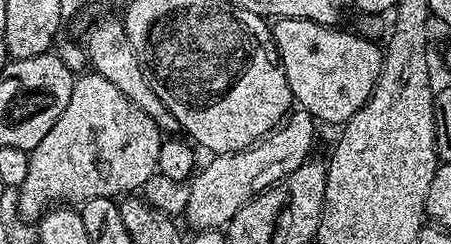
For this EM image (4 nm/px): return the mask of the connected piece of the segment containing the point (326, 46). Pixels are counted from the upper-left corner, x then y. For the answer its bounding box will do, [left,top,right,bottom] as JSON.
[273,19,383,124]

